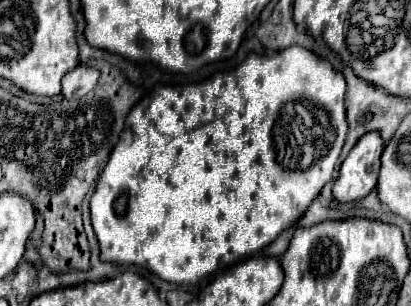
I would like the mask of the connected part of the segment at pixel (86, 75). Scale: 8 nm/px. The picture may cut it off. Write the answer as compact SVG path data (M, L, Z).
M76 66L70 74L62 78L62 96L64 98L82 98L88 94L96 82L100 72L90 66Z

